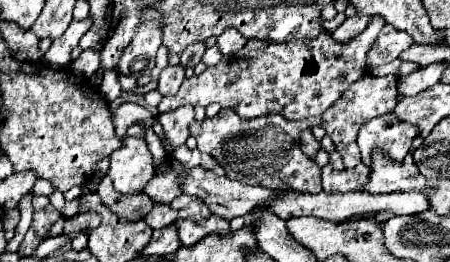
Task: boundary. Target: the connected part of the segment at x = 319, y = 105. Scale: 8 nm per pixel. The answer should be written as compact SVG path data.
M373 16L373 22L349 42L335 42L327 32L321 32L317 38L281 44L249 40L237 54L221 58L219 64L209 66L203 74L185 80L175 96L165 96L157 106L157 114L171 112L185 104L205 108L217 102L223 108L235 110L241 118L281 114L287 120L305 120L319 116L341 98L351 82L367 72L365 56L383 26L385 20Z

